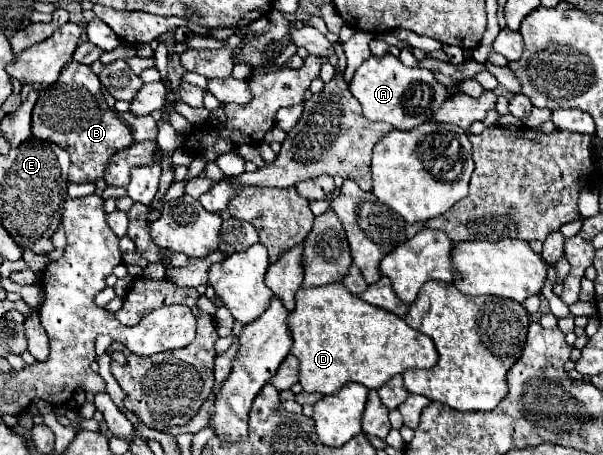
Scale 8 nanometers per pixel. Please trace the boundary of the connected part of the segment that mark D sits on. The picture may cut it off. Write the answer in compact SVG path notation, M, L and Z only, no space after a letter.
M342 282L320 288L300 288L296 308L286 320L292 334L292 354L300 360L300 384L306 392L334 394L346 382L360 382L378 390L394 374L408 368L432 368L438 352L432 338L410 328L404 318L376 308L350 294Z

